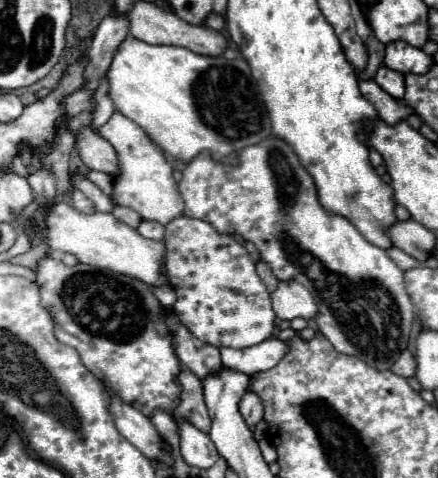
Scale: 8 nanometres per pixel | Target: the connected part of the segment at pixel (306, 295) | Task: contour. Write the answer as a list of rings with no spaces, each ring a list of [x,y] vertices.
[[[281,280],[279,286],[271,292],[273,310],[279,320],[293,320],[293,318],[315,318],[317,306],[311,292],[301,286],[299,282]]]

